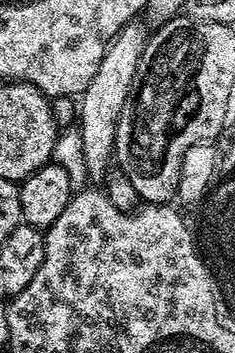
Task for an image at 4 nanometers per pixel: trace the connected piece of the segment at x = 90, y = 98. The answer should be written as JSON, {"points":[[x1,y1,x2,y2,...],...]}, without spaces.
{"points":[[146,24,124,25,121,32,107,46,105,59,101,59,97,75,93,75,93,83,89,83,89,87,85,87,85,91,78,98,77,128,81,135,82,146,85,147,88,182,102,182,112,168,117,123,121,119,125,99,129,99,129,87,133,87,133,75,137,75,137,63,141,63,141,55,147,46,148,36,149,29]]}

